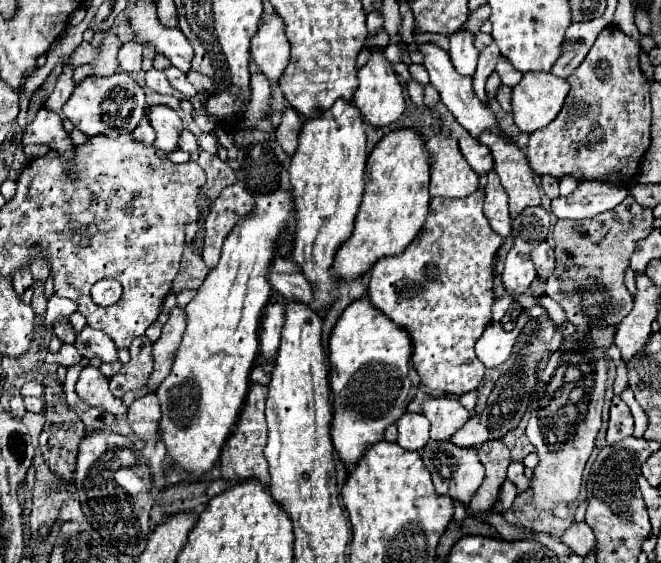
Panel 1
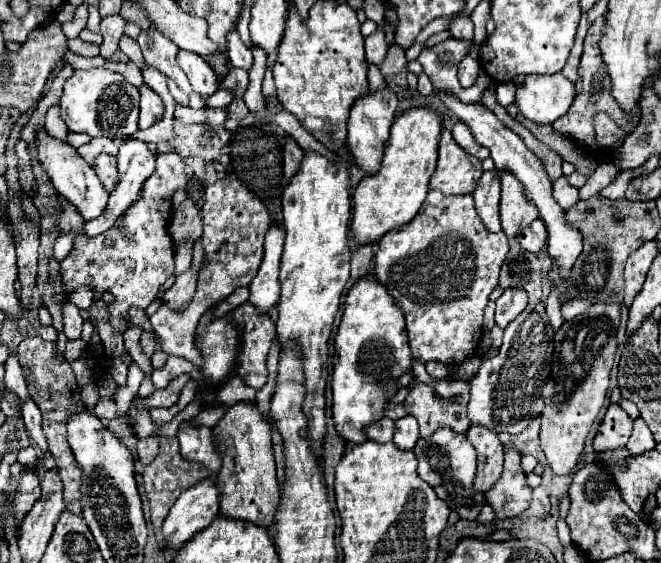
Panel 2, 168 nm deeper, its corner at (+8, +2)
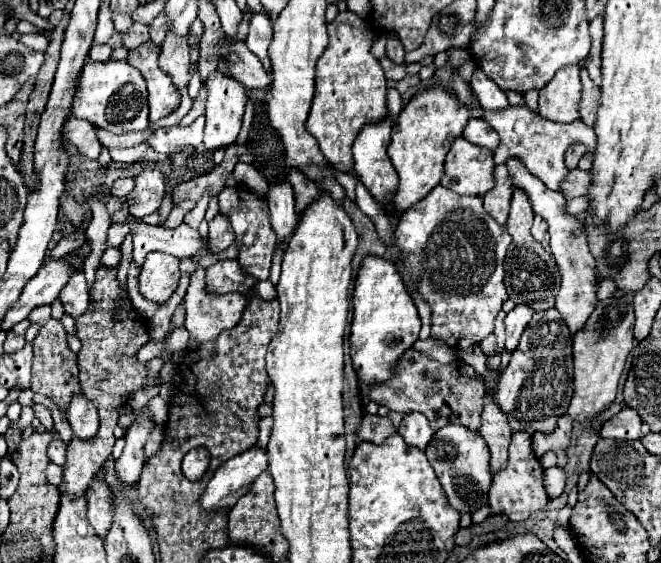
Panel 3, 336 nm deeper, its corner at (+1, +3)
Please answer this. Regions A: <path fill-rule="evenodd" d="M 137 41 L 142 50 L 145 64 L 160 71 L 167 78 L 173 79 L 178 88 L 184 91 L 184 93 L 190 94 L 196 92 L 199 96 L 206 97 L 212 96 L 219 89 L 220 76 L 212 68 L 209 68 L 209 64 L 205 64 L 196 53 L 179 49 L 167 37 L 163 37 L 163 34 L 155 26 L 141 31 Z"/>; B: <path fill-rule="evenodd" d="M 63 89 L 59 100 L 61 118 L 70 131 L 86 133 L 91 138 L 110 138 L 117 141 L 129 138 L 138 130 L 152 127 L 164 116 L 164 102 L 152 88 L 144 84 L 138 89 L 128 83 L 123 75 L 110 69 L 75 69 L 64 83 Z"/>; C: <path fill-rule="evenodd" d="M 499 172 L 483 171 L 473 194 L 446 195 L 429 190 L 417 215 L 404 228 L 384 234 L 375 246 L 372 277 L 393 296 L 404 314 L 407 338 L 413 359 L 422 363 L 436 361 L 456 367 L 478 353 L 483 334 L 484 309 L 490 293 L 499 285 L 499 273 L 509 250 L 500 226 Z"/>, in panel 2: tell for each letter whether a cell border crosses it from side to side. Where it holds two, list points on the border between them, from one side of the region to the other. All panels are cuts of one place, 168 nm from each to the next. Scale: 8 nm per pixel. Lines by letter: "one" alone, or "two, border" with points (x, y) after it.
A: two, border (179, 49), (176, 54), (176, 64), (187, 77), (193, 91)
B: two, border (139, 89), (137, 118), (139, 129)
C: two, border (473, 194), (475, 212), (481, 222), (490, 230), (501, 231)

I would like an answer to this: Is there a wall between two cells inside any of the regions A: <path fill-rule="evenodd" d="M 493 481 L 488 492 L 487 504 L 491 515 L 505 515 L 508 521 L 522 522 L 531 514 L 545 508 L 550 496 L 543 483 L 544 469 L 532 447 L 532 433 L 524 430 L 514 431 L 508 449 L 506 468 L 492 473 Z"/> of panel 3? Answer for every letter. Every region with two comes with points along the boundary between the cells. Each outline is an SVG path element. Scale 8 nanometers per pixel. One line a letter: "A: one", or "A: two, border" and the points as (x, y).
A: one

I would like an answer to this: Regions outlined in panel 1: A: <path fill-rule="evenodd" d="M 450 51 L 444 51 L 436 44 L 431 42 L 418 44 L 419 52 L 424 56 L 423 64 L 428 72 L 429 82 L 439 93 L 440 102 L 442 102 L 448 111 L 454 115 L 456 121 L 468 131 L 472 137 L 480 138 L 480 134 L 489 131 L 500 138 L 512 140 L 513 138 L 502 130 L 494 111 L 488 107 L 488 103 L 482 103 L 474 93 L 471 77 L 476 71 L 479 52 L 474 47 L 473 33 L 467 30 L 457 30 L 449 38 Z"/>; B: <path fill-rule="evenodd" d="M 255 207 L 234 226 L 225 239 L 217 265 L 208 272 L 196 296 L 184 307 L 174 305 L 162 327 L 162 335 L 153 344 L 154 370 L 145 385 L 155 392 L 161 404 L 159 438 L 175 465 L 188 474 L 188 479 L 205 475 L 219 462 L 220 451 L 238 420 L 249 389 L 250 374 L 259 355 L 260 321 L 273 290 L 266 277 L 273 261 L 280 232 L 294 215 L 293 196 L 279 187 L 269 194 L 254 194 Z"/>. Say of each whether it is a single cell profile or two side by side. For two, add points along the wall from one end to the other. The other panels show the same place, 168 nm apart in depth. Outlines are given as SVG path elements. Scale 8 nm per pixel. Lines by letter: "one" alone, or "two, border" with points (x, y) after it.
A: two, border (447, 52), (451, 64), (462, 75), (470, 78)
B: two, border (185, 308), (187, 321), (174, 355), (171, 369), (156, 387), (155, 391)

